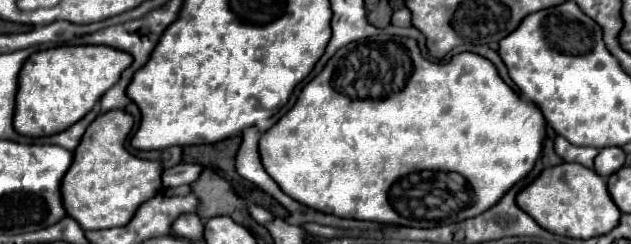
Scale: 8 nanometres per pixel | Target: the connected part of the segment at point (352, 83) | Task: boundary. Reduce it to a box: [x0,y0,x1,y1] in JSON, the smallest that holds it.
[260,34,544,228]

